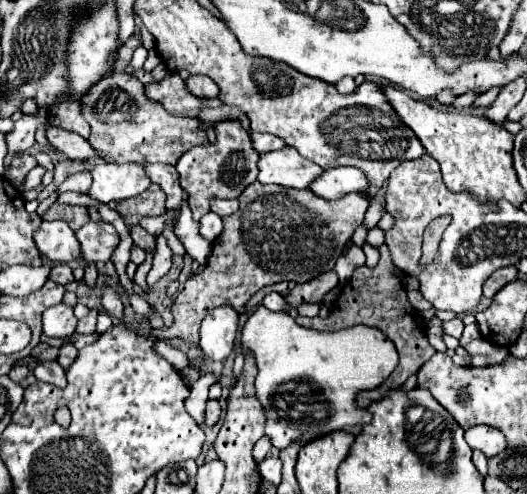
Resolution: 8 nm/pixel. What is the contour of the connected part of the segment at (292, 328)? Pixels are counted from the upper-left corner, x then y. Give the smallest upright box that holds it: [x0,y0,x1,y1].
[241,304,399,450]

